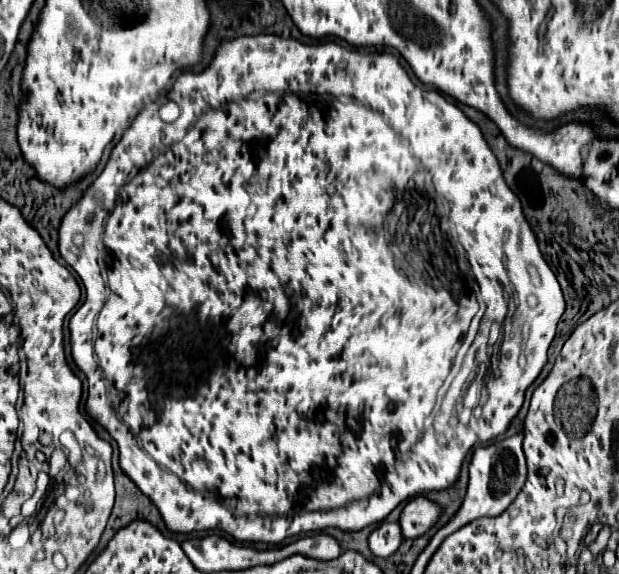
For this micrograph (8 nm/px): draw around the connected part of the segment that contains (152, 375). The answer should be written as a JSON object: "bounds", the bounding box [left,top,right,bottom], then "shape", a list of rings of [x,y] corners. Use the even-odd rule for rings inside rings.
{"bounds":[59,33,565,545],"shape":[[[261,33],[259,35],[253,35],[253,37],[237,37],[237,39],[231,39],[231,41],[221,41],[221,45],[217,47],[217,53],[213,57],[213,61],[201,71],[201,73],[191,73],[191,71],[185,71],[171,87],[171,91],[161,99],[161,103],[167,103],[167,101],[175,101],[181,109],[181,115],[177,121],[173,123],[165,123],[161,117],[137,117],[131,127],[123,133],[123,139],[115,145],[115,149],[111,151],[111,157],[105,165],[105,169],[101,171],[101,175],[85,189],[85,193],[81,195],[81,199],[73,205],[73,209],[69,209],[65,213],[65,217],[61,219],[61,227],[59,227],[59,253],[61,257],[75,269],[75,273],[81,277],[83,285],[85,285],[85,291],[87,291],[87,297],[85,297],[85,303],[75,311],[75,315],[71,317],[69,321],[69,331],[71,331],[71,357],[73,361],[79,365],[79,369],[87,375],[89,379],[89,397],[87,397],[87,403],[85,403],[85,411],[89,413],[89,417],[99,423],[109,435],[111,439],[117,443],[119,447],[119,465],[123,469],[123,473],[135,483],[135,487],[147,495],[151,499],[151,503],[159,509],[165,525],[169,531],[173,533],[201,533],[201,531],[211,531],[211,529],[219,529],[219,531],[225,531],[227,535],[231,535],[235,541],[247,541],[247,543],[267,543],[267,545],[277,545],[277,543],[283,543],[285,539],[289,537],[297,537],[297,535],[305,535],[305,533],[321,533],[329,527],[335,527],[335,529],[341,529],[341,531],[359,531],[371,523],[379,523],[383,521],[401,501],[407,501],[411,499],[409,495],[423,495],[423,493],[429,493],[429,491],[443,491],[443,489],[449,489],[457,477],[459,477],[459,471],[461,471],[461,463],[465,459],[465,455],[469,453],[469,449],[473,445],[477,445],[477,441],[485,443],[485,441],[491,441],[495,439],[497,435],[505,433],[509,423],[513,421],[513,417],[519,413],[521,405],[523,405],[523,395],[527,391],[527,387],[539,377],[541,369],[545,367],[547,363],[547,349],[555,337],[555,329],[557,329],[557,323],[561,319],[561,315],[565,313],[565,299],[563,299],[563,293],[561,293],[561,287],[559,287],[559,281],[555,277],[555,273],[551,271],[551,267],[547,265],[547,261],[543,259],[541,251],[539,251],[539,245],[537,245],[537,239],[535,239],[535,233],[531,231],[525,215],[523,215],[523,207],[521,207],[521,201],[517,199],[517,195],[513,191],[509,191],[505,179],[503,179],[503,173],[501,173],[501,167],[499,167],[499,161],[497,157],[491,153],[489,145],[485,143],[479,127],[469,119],[465,117],[465,113],[449,103],[439,91],[431,89],[431,87],[419,87],[415,85],[407,71],[399,65],[397,57],[391,55],[391,53],[363,53],[363,51],[355,51],[355,49],[347,49],[347,47],[341,47],[335,42],[325,42],[316,45],[305,44],[297,41],[297,39],[283,39],[283,37],[277,37],[277,35],[268,35],[267,33]],[[73,235],[83,235],[83,247],[77,249],[73,245]],[[453,235],[459,237],[459,253],[457,253],[457,241],[453,239]],[[97,245],[105,247],[105,257],[103,257],[103,263],[105,263],[105,269],[107,269],[107,287],[105,283],[101,283],[101,269],[97,265]],[[475,279],[477,279],[477,285],[481,289],[481,295],[483,295],[483,301],[485,303],[505,303],[505,315],[501,315],[501,323],[497,323],[495,331],[497,333],[497,339],[499,339],[499,351],[497,351],[497,363],[493,367],[493,375],[487,379],[487,389],[489,389],[489,401],[485,403],[485,409],[479,417],[479,421],[473,417],[467,425],[459,423],[457,425],[451,425],[447,419],[439,419],[435,417],[433,425],[427,425],[429,421],[429,415],[435,407],[435,399],[437,399],[437,391],[439,387],[443,385],[443,381],[447,379],[449,371],[451,371],[451,365],[455,361],[455,355],[463,343],[463,337],[469,329],[469,323],[471,319],[475,317],[479,305],[477,305],[477,299],[475,299]],[[93,319],[97,321],[95,327],[97,327],[97,337],[93,339]],[[109,403],[111,403],[111,409],[115,411],[117,415],[117,423],[109,423]]]}

